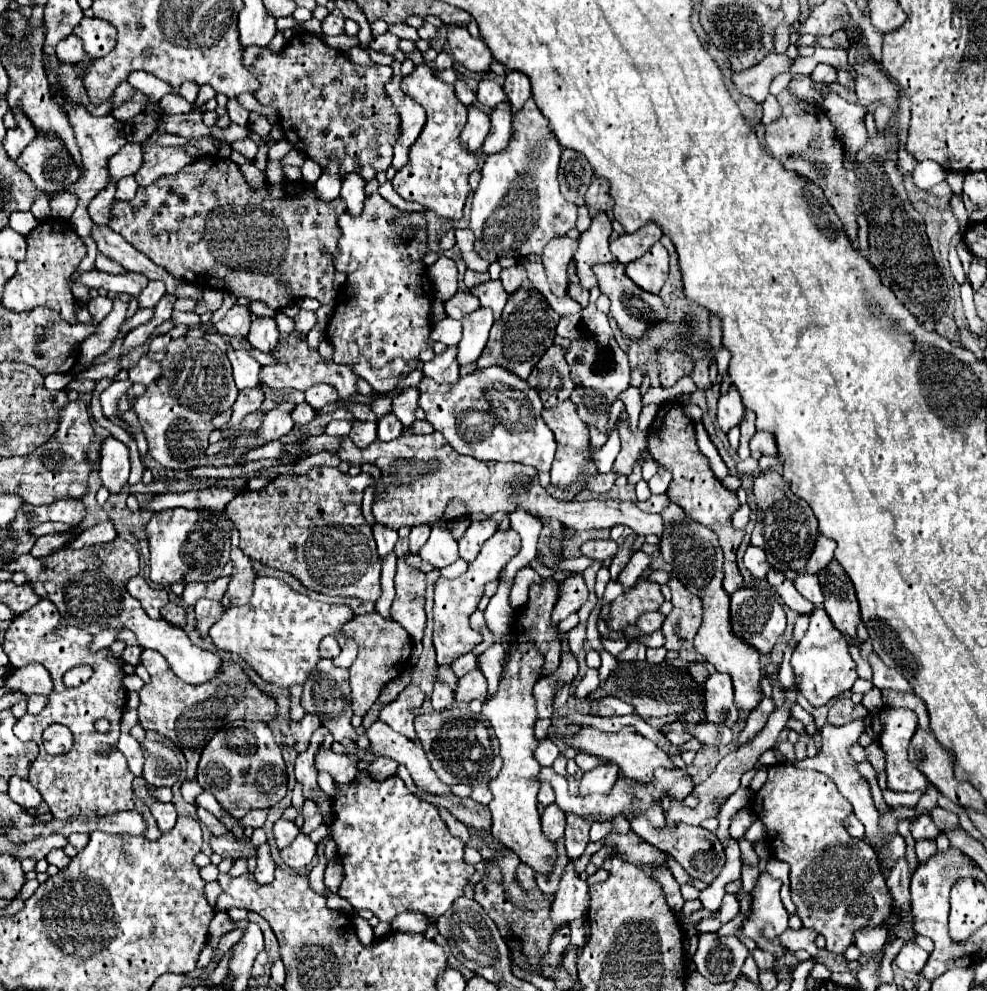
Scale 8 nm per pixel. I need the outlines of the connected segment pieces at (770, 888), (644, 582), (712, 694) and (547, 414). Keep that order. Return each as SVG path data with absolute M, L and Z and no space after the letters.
M763 871L753 889L753 911L749 915L749 921L743 923L743 933L751 937L763 951L775 955L783 953L785 947L779 943L779 939L767 941L761 935L761 931L765 925L773 925L777 935L781 935L787 929L789 913L781 903L779 889L781 889L781 879L773 879L767 871Z
M647 567L641 575L641 583L637 583L633 589L625 591L625 594L617 597L610 604L609 627L615 631L623 631L625 625L635 625L641 613L645 611L657 611L661 603L665 601L661 595L661 585L649 581L651 567Z
M715 673L705 683L705 713L709 723L721 723L733 727L739 721L739 709L733 701L731 679L723 673Z
M571 399L555 405L555 409L543 409L541 417L547 423L547 427L553 431L555 441L557 441L557 453L555 453L555 461L551 467L551 485L561 487L561 489L573 487L573 485L577 485L581 473L587 473L587 467L591 465L587 425L579 419L577 405Z

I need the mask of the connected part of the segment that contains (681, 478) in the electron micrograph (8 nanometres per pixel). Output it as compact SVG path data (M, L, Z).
M667 399L659 405L659 413L655 417L655 421L649 427L649 453L651 457L663 465L667 471L671 471L673 479L669 483L667 489L667 497L681 505L685 509L685 513L689 513L695 521L703 523L705 527L713 529L719 535L719 545L725 553L725 579L723 579L723 589L731 595L737 589L743 587L743 577L737 569L737 561L735 561L735 553L737 547L745 535L743 529L733 529L731 525L731 515L739 509L739 499L735 495L735 491L729 491L723 487L723 483L713 475L707 457L699 451L697 443L695 443L695 427L693 421L689 417L685 417L683 413L683 405L677 399Z

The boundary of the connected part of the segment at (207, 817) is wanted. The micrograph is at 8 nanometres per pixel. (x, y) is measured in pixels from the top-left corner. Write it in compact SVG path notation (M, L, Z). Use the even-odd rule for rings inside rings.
M197 809L197 815L199 815L199 821L201 821L213 835L223 835L223 833L227 833L227 829L219 823L219 819L217 819L215 815L211 815L209 811Z

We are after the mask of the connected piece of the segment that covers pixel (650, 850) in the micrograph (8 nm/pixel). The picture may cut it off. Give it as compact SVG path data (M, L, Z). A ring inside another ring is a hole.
M629 831L627 835L619 835L619 833L613 833L607 837L607 843L605 847L591 857L591 863L595 863L597 867L601 867L603 859L607 859L607 849L609 847L617 847L617 853L627 859L629 863L633 865L647 865L647 867L667 867L667 853L655 849L653 845L645 843L639 835L635 835L633 831Z

